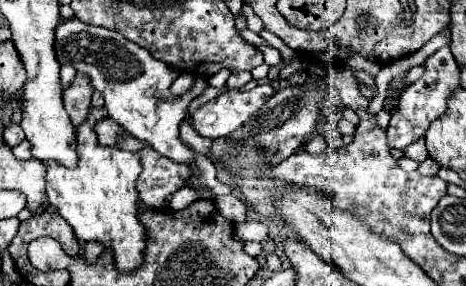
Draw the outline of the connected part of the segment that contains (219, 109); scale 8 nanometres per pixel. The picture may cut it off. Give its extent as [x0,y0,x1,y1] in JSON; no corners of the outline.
[188,85,274,137]

